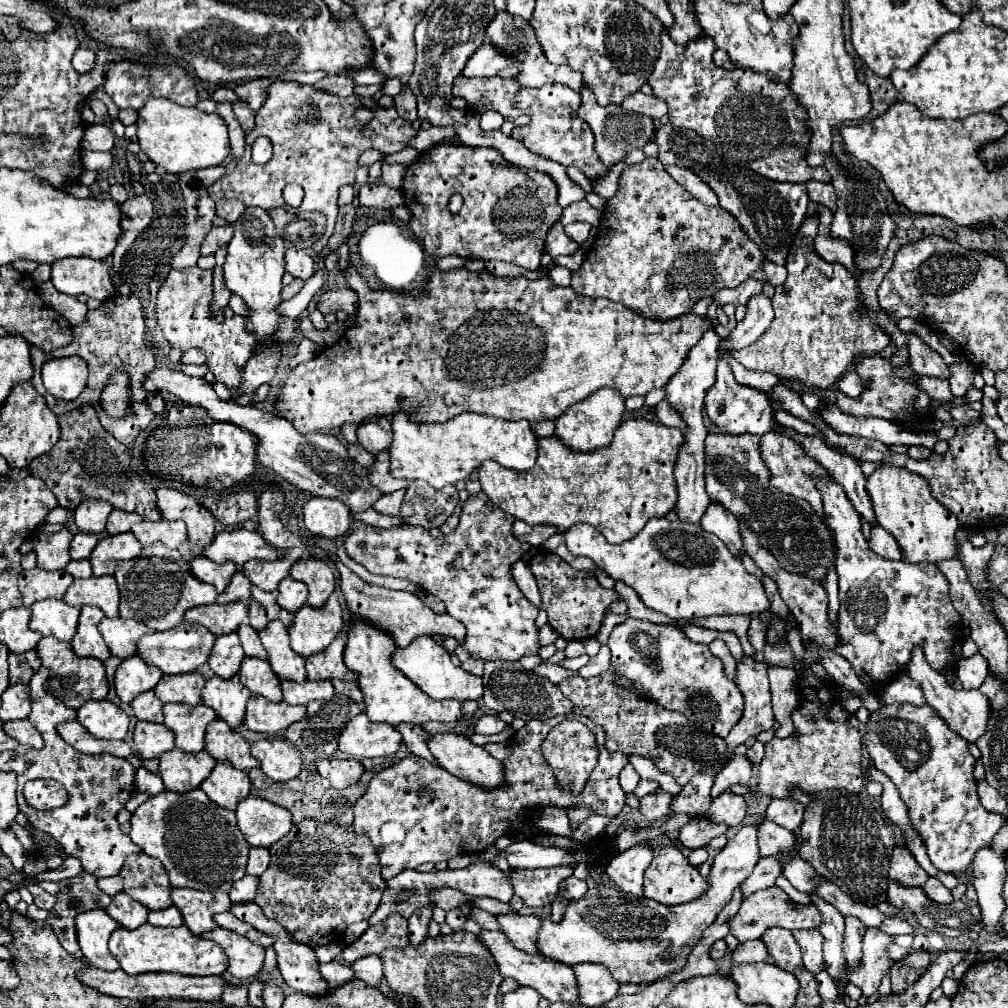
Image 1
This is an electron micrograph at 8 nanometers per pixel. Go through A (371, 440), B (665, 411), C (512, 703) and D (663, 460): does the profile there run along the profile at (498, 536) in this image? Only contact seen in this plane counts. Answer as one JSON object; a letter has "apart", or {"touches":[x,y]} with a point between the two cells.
{"A":"apart","B":"apart","C":{"touches":[501,659]},"D":{"touches":[497,505]}}

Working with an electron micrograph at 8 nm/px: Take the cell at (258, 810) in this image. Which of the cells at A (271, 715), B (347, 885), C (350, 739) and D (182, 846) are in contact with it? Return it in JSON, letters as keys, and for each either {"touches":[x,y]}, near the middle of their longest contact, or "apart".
{"A":"apart","B":{"touches":[281,837]},"C":"apart","D":{"touches":[241,831]}}

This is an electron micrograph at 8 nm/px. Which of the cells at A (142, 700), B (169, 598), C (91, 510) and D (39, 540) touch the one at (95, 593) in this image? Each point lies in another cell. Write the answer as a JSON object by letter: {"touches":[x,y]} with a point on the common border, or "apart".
{"A":"apart","B":{"touches":[118,594]},"C":"apart","D":"apart"}

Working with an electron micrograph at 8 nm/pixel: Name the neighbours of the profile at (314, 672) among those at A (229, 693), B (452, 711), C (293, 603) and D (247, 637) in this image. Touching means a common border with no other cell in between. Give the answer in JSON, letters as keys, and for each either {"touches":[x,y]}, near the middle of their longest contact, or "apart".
{"A":"apart","B":{"touches":[345,662]},"C":"apart","D":"apart"}

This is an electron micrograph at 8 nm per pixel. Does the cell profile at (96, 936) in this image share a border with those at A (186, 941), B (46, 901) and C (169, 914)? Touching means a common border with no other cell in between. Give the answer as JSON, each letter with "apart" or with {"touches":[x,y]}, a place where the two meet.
{"A":{"touches":[109,948]},"B":"apart","C":"apart"}

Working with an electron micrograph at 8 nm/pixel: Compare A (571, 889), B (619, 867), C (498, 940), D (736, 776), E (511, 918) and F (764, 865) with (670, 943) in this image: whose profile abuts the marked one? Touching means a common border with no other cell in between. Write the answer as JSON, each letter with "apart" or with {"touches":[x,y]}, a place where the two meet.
{"A":{"touches":[584,895]},"B":{"touches":[629,894]},"C":{"touches":[555,960]},"D":"apart","E":{"touches":[535,945]},"F":{"touches":[751,872]}}

